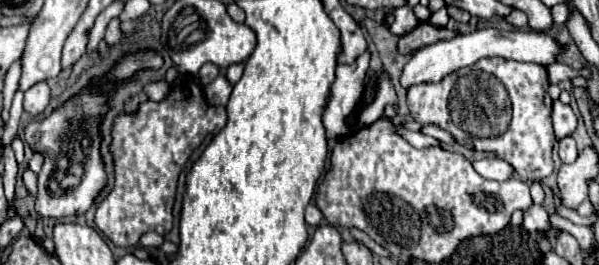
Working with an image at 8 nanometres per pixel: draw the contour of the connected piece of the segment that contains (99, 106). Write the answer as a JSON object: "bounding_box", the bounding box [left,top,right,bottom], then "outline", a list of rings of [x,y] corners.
{"bounding_box":[25,91,107,221],"outline":[[[85,91],[51,113],[51,117],[25,127],[25,141],[33,147],[33,151],[39,151],[45,157],[43,169],[37,175],[39,185],[35,195],[35,211],[43,219],[51,217],[59,221],[83,215],[103,189],[107,175],[99,155],[99,121],[105,113],[105,101],[105,95]]]}

